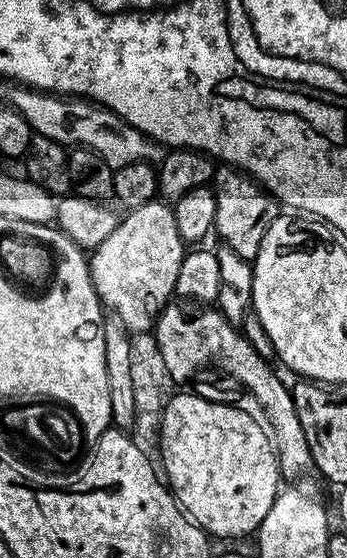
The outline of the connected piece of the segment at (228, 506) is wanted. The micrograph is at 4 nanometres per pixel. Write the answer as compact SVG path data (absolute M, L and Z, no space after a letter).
M177 393L165 406L161 422L164 478L182 511L210 536L252 536L277 500L281 469L270 436L258 423L237 407L212 403L201 395Z

